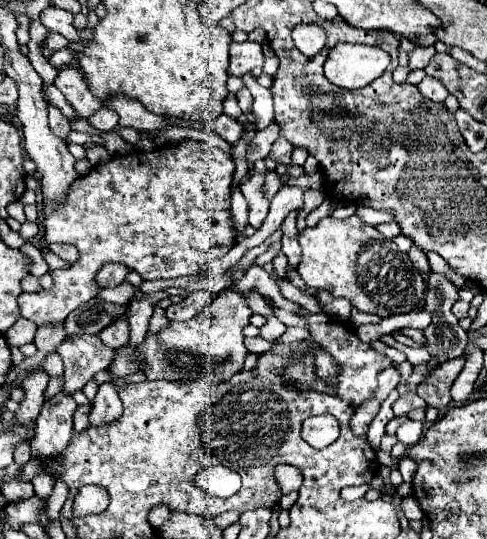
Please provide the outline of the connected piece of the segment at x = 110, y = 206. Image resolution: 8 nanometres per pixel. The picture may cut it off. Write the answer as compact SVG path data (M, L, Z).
M184 138L178 144L168 144L152 152L134 150L126 156L114 156L104 164L94 166L88 174L80 176L68 198L62 202L48 204L46 212L46 240L74 244L80 252L76 264L68 270L54 270L54 288L36 294L20 294L18 304L22 316L40 326L64 324L68 314L80 304L98 296L96 274L104 264L124 264L138 272L142 280L178 278L188 274L198 274L202 268L220 256L224 256L236 244L236 232L230 218L230 186L234 180L234 162L230 156L206 142Z

